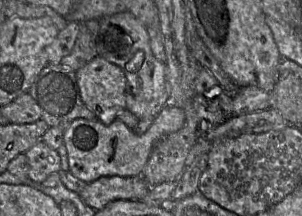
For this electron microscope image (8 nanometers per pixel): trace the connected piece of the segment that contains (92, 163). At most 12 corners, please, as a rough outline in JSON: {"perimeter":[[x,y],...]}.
{"perimeter":[[167,105],[137,135],[78,118],[63,131],[70,172],[85,183],[142,176],[155,144],[185,124]]}

